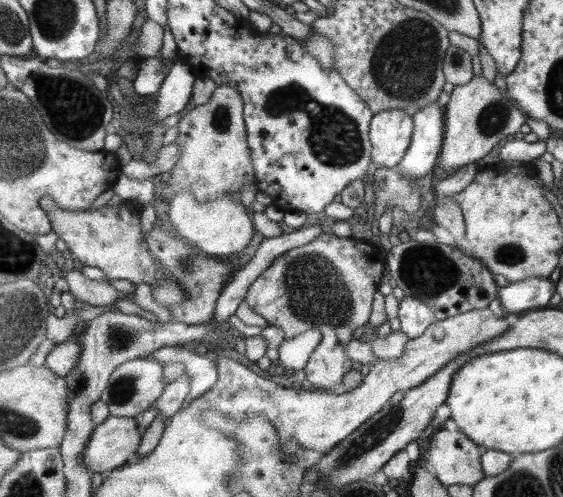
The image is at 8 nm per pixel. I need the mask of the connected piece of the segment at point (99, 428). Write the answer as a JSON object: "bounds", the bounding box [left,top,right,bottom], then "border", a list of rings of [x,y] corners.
{"bounds":[83,415,141,475],"border":[[[110,415],[104,422],[95,425],[83,451],[83,464],[89,472],[106,475],[121,467],[129,458],[135,458],[141,437],[134,418]]]}

